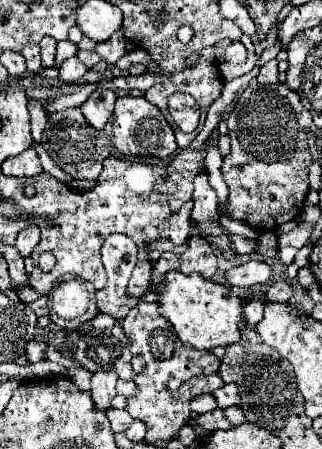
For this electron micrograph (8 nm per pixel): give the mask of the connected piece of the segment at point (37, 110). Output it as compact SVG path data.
M29 99L27 107L29 107L29 113L31 113L31 133L33 133L33 141L35 143L41 143L41 135L43 135L43 129L47 125L49 115L47 115L45 107L37 99Z

